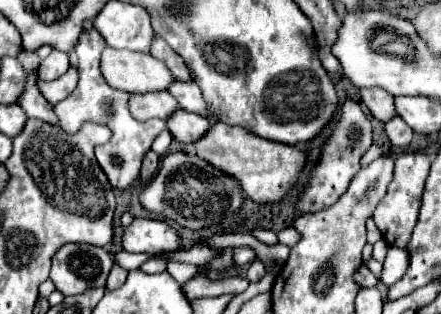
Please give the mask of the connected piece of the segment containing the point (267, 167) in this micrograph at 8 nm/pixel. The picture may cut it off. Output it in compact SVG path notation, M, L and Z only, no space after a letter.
M215 122L211 130L207 130L207 134L191 146L195 156L211 162L211 166L223 170L223 174L231 174L231 178L235 178L243 186L243 192L255 202L279 202L295 184L305 162L305 152L295 146L271 142L247 132L245 128L223 122Z

